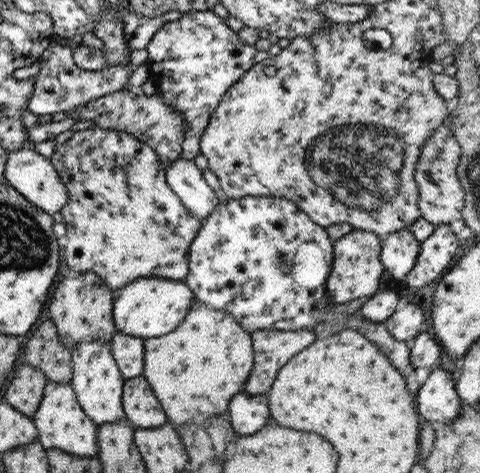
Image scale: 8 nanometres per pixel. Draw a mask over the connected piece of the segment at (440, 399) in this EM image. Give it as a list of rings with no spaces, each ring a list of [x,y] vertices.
[[[432,368],[418,393],[416,407],[426,421],[437,421],[441,424],[451,422],[460,411],[462,401],[457,396],[455,377],[449,371]]]

